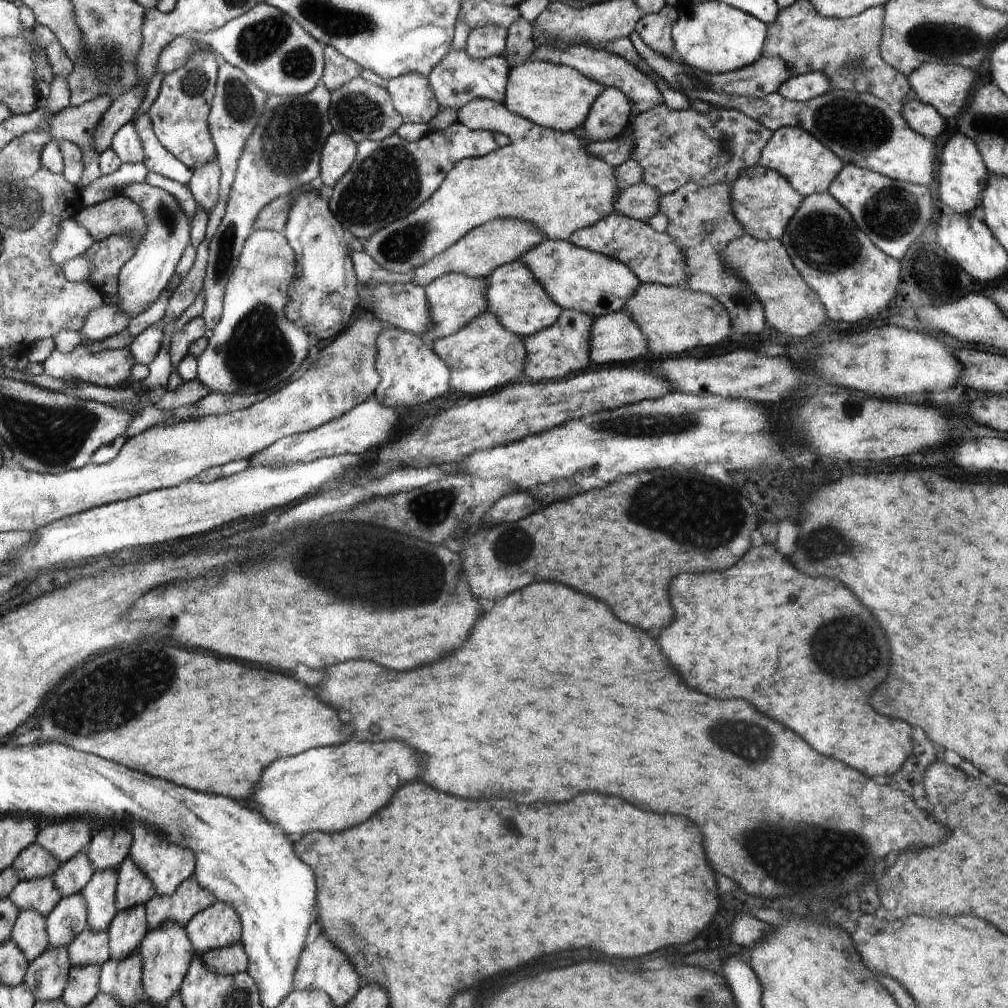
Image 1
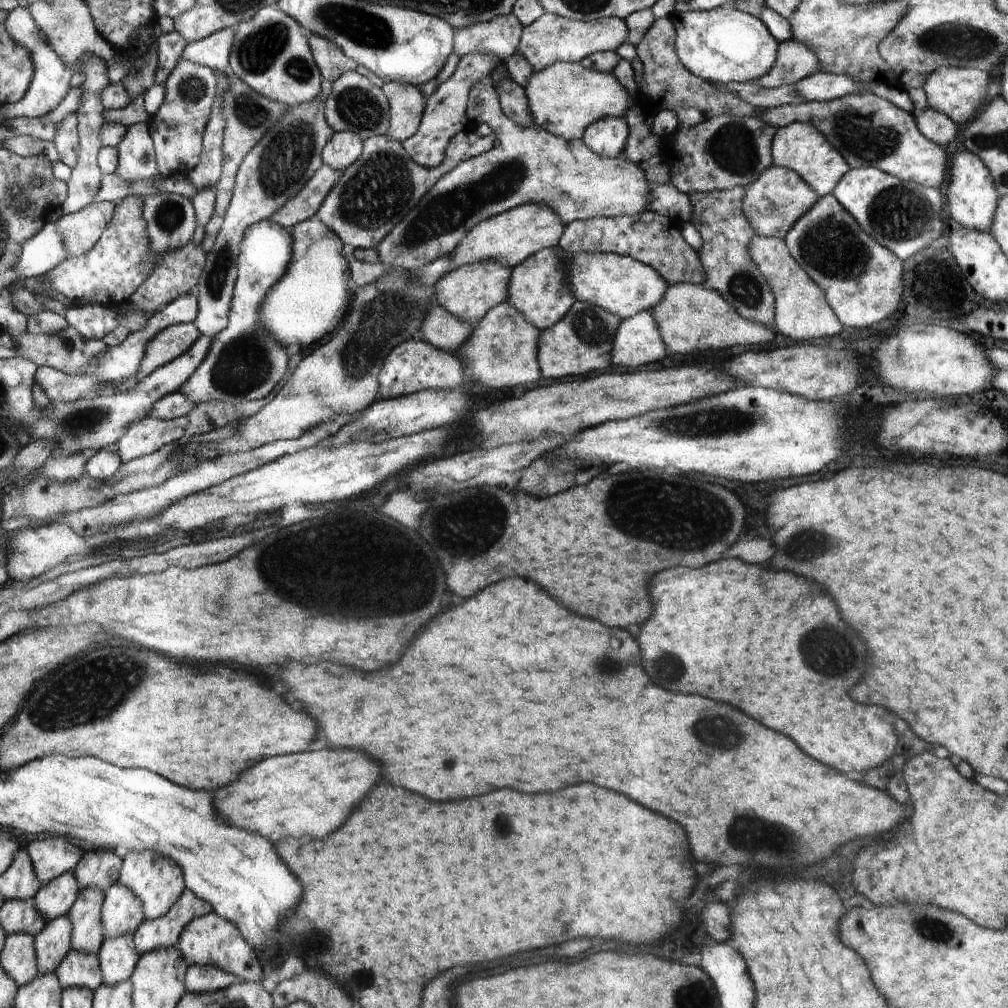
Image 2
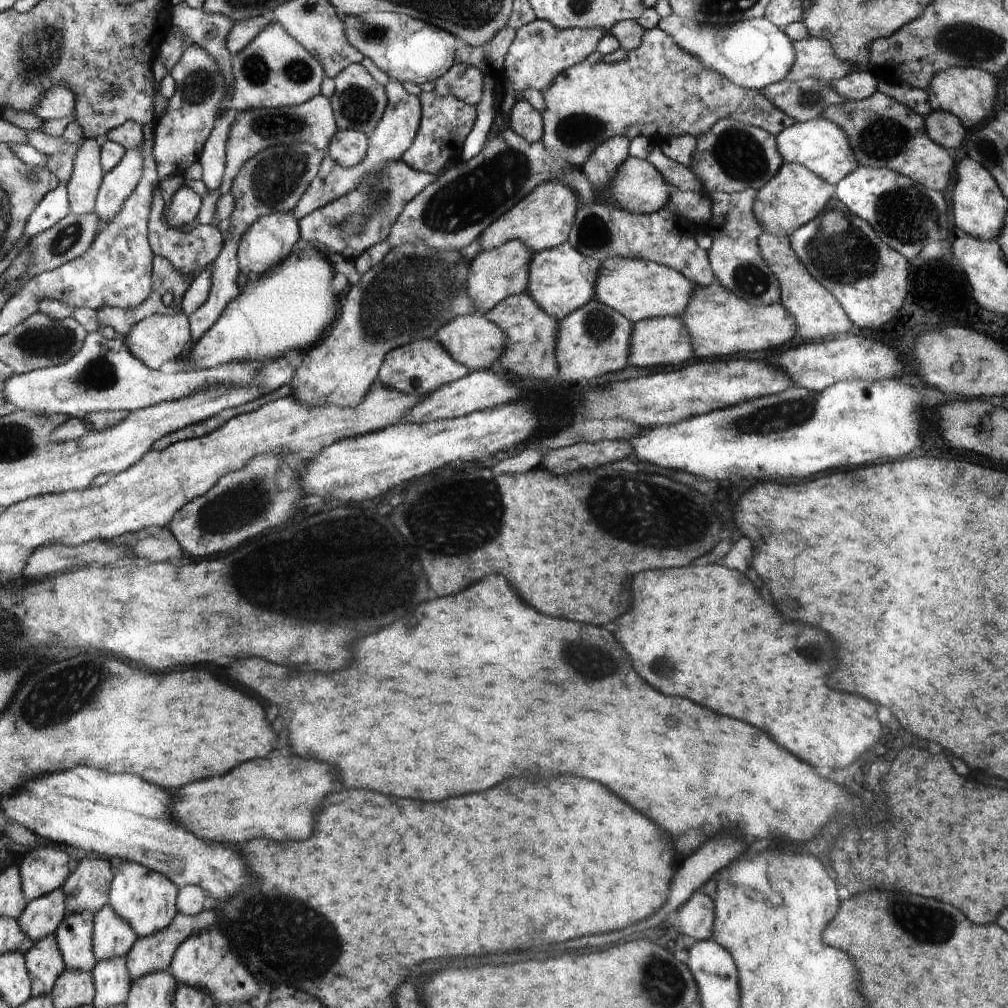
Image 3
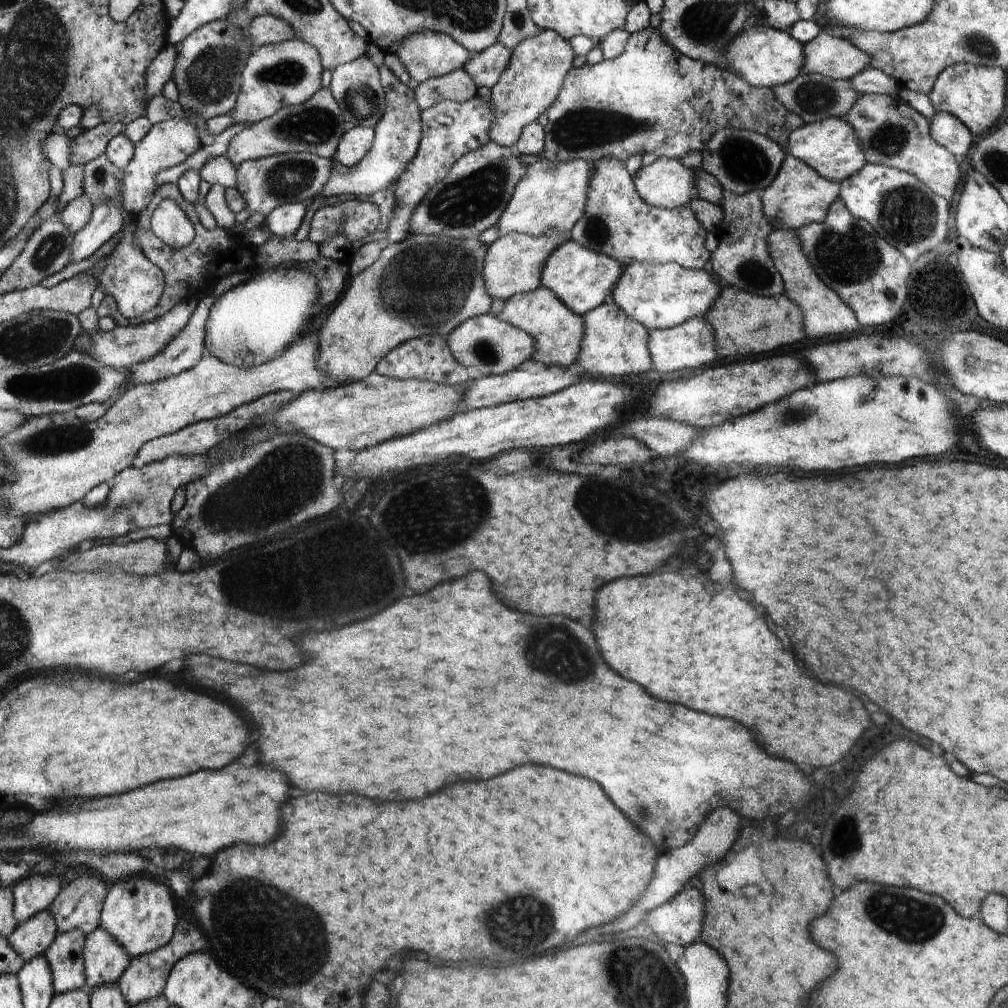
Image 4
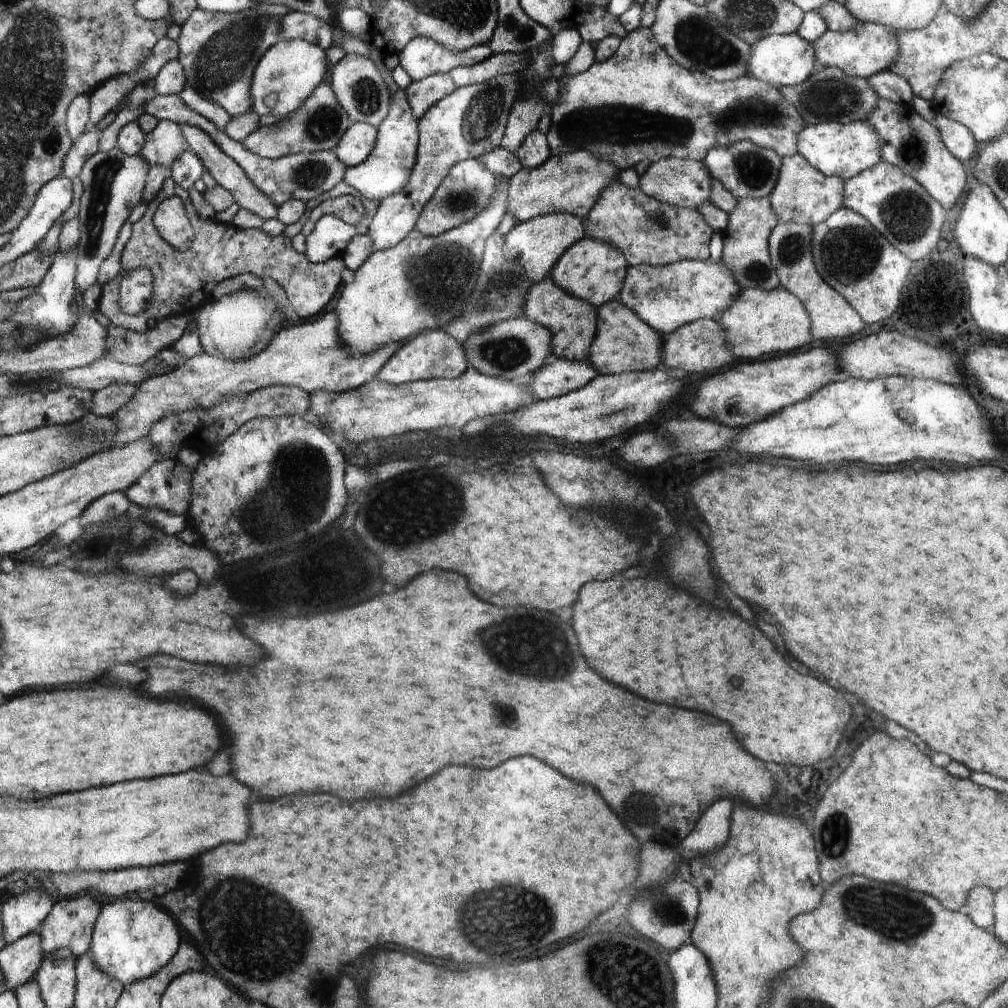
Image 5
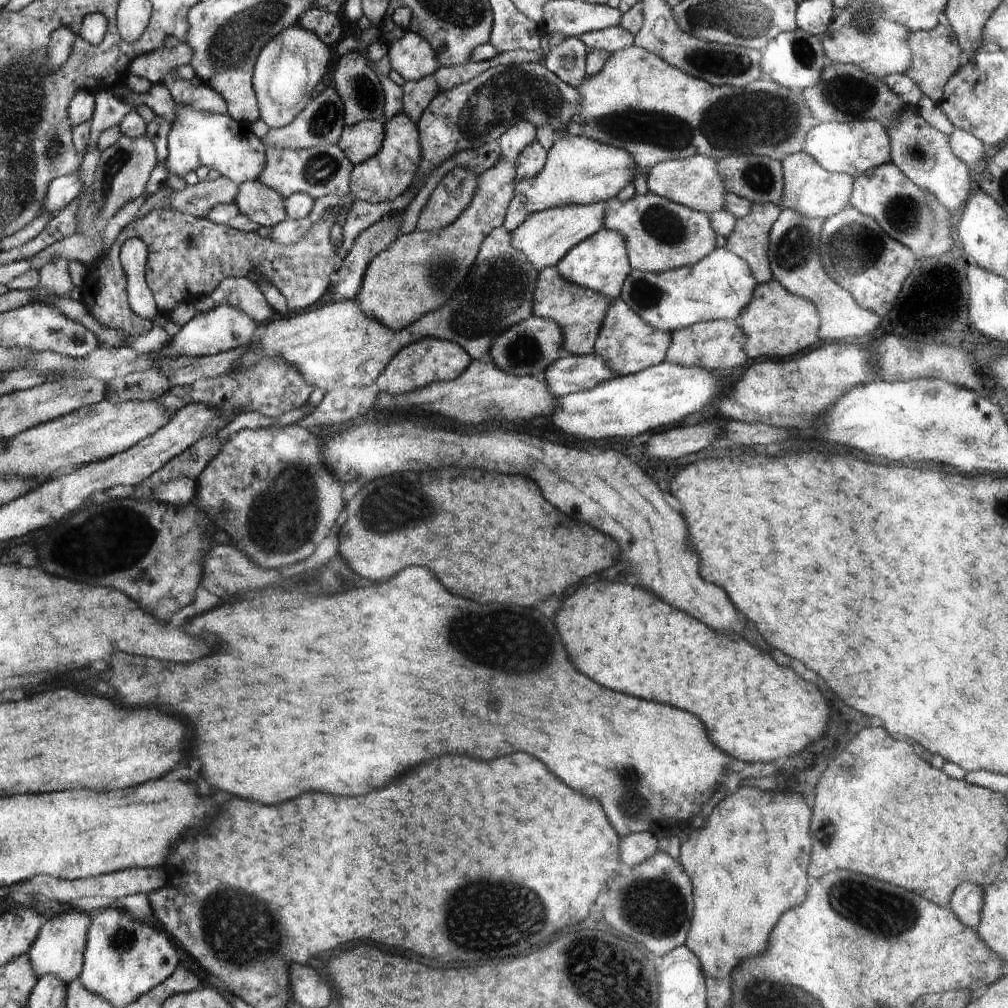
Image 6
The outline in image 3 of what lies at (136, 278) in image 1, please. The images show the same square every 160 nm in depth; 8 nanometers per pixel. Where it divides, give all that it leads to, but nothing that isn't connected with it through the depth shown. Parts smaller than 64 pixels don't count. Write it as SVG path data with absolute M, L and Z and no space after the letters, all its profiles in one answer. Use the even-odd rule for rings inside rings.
M185 184L175 192L166 203L162 217L174 228L190 227L196 220L201 207L201 196L198 196Z

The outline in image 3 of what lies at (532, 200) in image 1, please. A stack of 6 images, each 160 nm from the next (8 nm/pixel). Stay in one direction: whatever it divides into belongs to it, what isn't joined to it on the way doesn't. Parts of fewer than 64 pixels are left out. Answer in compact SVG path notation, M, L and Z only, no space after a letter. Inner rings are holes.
M455 63L446 74L437 78L434 92L440 96L453 94L469 105L479 105L483 101L484 74L466 63ZM510 128L502 129L497 137L466 162L457 160L446 173L428 185L404 208L387 238L391 249L403 244L425 242L437 251L466 249L516 203L523 200L540 183L557 179L578 195L578 210L597 200L597 190L583 171L583 166L553 155L540 140L528 142ZM629 156L612 178L607 194L623 210L650 214L666 206L671 190L657 167L646 159Z

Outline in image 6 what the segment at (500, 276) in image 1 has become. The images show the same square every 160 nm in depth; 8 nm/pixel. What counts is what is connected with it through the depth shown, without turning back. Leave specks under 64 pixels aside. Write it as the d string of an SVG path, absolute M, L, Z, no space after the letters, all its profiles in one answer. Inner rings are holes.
M602 228L597 234L593 234L586 240L579 242L567 256L559 262L559 273L570 282L579 287L588 288L591 291L607 296L610 300L620 296L624 281L631 274L630 256L627 254L625 238L618 232L608 228Z

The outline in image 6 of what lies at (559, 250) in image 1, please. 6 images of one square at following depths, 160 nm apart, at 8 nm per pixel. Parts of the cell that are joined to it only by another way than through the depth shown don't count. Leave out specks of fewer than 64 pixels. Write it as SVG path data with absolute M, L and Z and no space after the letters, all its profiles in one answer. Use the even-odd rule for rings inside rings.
M716 247L695 265L667 270L666 273L632 269L619 298L641 315L644 322L672 333L704 321L722 319L736 322L750 304L756 286L756 279L743 258L726 247Z

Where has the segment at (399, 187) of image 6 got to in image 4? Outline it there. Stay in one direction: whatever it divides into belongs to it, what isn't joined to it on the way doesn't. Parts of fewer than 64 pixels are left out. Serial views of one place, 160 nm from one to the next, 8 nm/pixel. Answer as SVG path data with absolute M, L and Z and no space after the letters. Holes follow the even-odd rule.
M384 64L380 67L380 78L386 89L386 112L379 124L373 128L375 140L370 152L358 165L351 167L344 166L333 159L334 170L332 170L330 180L324 186L323 192L316 198L337 197L339 194L372 196L372 194L396 184L400 176L406 172L408 164L414 160L423 138L422 111L415 98L415 91L402 84Z

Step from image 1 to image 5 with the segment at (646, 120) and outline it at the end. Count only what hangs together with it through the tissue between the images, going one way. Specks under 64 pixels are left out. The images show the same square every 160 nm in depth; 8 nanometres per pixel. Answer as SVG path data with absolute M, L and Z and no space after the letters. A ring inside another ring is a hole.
M738 141L732 145L726 145L725 147L712 148L708 152L707 156L703 158L702 162L708 166L708 170L712 174L715 180L719 180L722 186L731 192L736 199L745 198L762 198L768 197L775 187L778 180L778 175L781 169L781 157L775 150L764 148L763 146L758 146L750 141Z

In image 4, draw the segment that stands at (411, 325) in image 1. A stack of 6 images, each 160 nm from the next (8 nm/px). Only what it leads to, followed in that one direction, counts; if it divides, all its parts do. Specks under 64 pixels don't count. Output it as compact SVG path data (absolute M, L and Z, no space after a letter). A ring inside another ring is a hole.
M490 313L464 321L446 341L454 357L471 370L473 378L510 373L536 352L536 342L531 335Z

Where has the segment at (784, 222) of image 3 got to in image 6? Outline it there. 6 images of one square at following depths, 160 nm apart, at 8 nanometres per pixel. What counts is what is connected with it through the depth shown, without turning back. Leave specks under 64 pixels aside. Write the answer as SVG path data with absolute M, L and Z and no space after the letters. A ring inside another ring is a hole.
M804 150L792 153L783 161L783 174L788 174L788 198L784 198L784 202L781 202L782 208L826 221L828 217L842 212L850 204L851 190L854 186L854 179L850 175L826 170Z

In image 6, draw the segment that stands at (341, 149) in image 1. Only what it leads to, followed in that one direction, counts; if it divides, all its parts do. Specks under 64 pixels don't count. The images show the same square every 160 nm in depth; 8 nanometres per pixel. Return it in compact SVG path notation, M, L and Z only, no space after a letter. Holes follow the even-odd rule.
M365 120L346 126L337 145L341 147L354 165L375 157L386 138L386 126L381 120Z

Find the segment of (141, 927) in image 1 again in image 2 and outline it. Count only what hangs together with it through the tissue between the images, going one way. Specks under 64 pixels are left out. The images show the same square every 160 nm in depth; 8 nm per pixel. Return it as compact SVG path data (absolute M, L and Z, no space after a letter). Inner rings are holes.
M126 933L122 937L104 940L97 953L104 983L118 985L119 982L130 979L135 972L140 954L135 949L133 934Z

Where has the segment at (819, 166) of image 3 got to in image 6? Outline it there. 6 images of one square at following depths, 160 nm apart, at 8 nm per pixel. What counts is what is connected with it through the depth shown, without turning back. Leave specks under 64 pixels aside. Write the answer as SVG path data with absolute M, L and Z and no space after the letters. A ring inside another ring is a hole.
M858 119L847 123L818 122L807 134L804 151L826 170L848 174L855 179L859 174L891 162L891 139L887 128L876 119Z

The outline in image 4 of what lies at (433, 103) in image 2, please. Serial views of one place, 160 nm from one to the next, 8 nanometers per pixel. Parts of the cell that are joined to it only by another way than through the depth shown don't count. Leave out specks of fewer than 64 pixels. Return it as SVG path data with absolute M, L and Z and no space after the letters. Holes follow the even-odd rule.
M477 94L463 103L441 100L422 111L422 143L414 160L408 164L406 172L400 176L395 186L396 194L399 195L399 209L389 226L390 242L403 241L410 236L410 222L416 208L431 188L447 176L451 166L491 140L489 130L495 122L495 114L495 107L482 102Z

